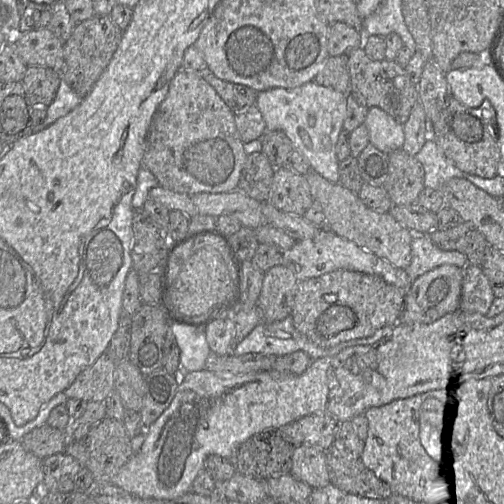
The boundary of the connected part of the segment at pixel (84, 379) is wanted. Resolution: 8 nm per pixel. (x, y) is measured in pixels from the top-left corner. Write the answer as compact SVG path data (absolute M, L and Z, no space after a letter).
M106 353L83 370L64 391L68 399L101 402L114 390L116 364Z

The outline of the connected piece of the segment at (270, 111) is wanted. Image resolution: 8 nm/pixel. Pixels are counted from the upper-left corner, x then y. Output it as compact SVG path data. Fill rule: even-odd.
M315 82L296 88L272 88L258 92L255 106L261 112L266 131L282 131L309 161L312 170L333 183L339 183L336 156L338 136L346 118L347 94Z

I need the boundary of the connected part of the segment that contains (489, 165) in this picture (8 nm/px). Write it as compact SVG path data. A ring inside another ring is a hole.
M451 97L440 118L432 123L430 137L434 138L445 156L463 172L492 179L502 171L496 128L493 126L493 114L487 113L482 108L466 107Z

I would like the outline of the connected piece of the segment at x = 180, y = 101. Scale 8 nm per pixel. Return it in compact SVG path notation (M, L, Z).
M180 68L152 118L142 167L155 176L160 186L194 195L238 189L246 160L244 142L235 125L235 113L197 71Z

